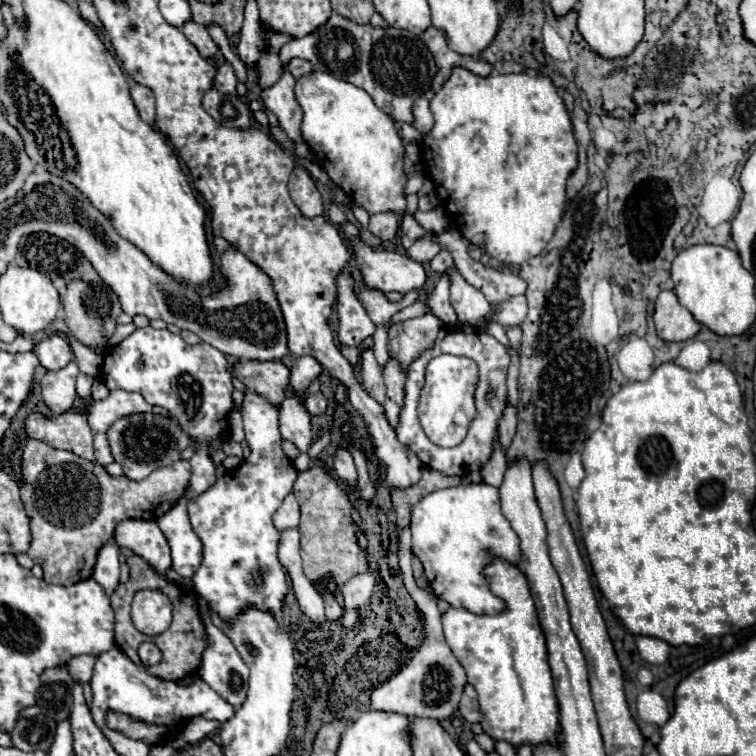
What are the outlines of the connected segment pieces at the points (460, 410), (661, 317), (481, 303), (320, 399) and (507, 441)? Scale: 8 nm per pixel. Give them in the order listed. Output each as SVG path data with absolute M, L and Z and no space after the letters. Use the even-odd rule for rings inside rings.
M438 356L434 358L426 368L426 384L420 394L418 414L420 424L426 432L426 436L438 444L438 446L458 446L468 428L470 422L476 416L474 408L474 388L478 380L478 366L474 360L464 356Z
M662 290L658 294L656 308L654 308L654 322L656 322L658 336L666 342L694 338L700 330L700 324L678 302L672 290Z
M448 268L442 272L450 280L450 304L458 314L460 322L478 322L482 316L490 312L490 304L480 290L470 286L456 268Z
M322 392L310 394L310 396L306 396L304 406L306 406L306 410L308 410L312 416L318 416L318 414L322 414L322 412L326 410L326 398L322 396Z
M508 406L504 412L504 420L500 422L500 446L502 446L504 454L506 454L508 446L512 444L514 434L516 434L516 408Z

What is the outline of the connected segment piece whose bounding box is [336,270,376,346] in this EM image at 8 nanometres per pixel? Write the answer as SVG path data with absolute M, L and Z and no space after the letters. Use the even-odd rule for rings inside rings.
M340 272L336 276L338 286L338 302L336 310L340 316L340 332L338 340L342 346L360 346L362 340L374 334L376 326L372 326L372 320L368 318L364 306L360 304L356 292L354 292L354 278L350 272Z

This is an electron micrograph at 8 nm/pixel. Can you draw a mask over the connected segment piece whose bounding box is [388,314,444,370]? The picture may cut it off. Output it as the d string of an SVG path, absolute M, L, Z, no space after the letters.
M432 314L422 316L422 318L412 318L402 324L394 324L390 330L390 340L388 340L390 356L400 360L402 368L408 370L410 362L420 352L432 346L442 326L444 322Z

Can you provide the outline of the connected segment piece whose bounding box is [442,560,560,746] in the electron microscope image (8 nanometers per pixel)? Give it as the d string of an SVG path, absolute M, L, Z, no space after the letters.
M494 560L492 564L488 564L486 576L490 580L492 592L506 602L506 610L496 616L478 616L464 608L450 608L448 612L442 614L444 636L450 644L456 660L464 666L464 670L468 674L468 682L478 692L480 708L484 712L482 728L488 736L492 736L496 740L508 740L514 746L520 746L524 742L528 742L532 746L538 746L542 742L554 742L556 740L554 732L558 730L560 714L558 714L558 706L556 706L552 674L548 670L548 650L546 650L544 634L542 634L538 618L536 618L536 608L534 608L534 600L532 600L528 582L518 566L504 562L504 560Z

